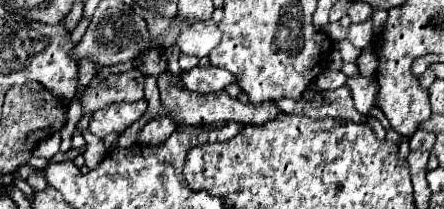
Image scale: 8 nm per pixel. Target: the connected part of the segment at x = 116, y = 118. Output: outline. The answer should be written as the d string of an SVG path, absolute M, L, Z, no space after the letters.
M145 99L135 103L113 103L95 111L89 121L89 127L93 127L93 135L103 139L111 131L123 133L131 123L141 119L145 111L147 111Z

